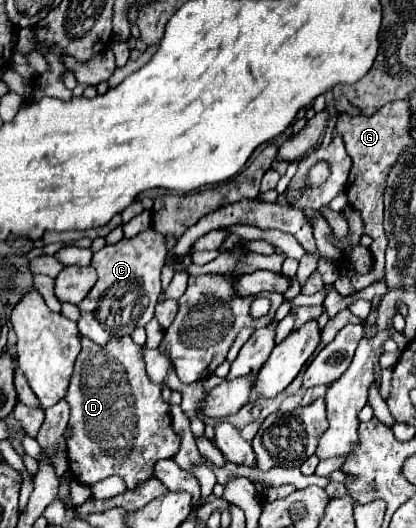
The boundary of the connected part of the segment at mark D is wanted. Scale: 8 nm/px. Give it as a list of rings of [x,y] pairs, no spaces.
[[[80,336],[82,350],[76,358],[74,374],[66,392],[66,402],[70,404],[68,428],[72,436],[68,438],[68,462],[70,472],[80,484],[92,486],[108,476],[120,476],[128,490],[144,484],[144,480],[154,478],[154,464],[162,458],[174,458],[180,448],[180,436],[172,430],[172,418],[168,404],[162,400],[162,384],[150,382],[144,360],[140,356],[140,346],[132,342],[130,336],[112,338],[104,348],[92,344],[86,336]]]

